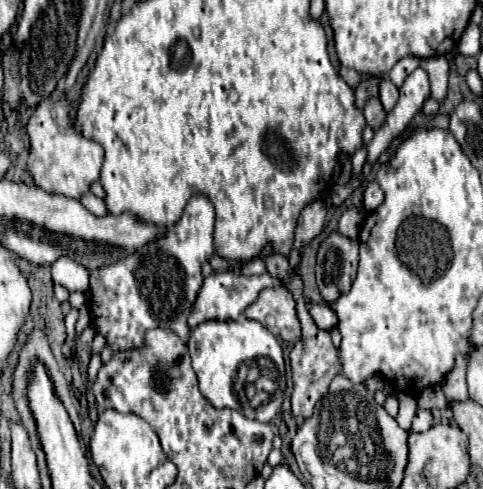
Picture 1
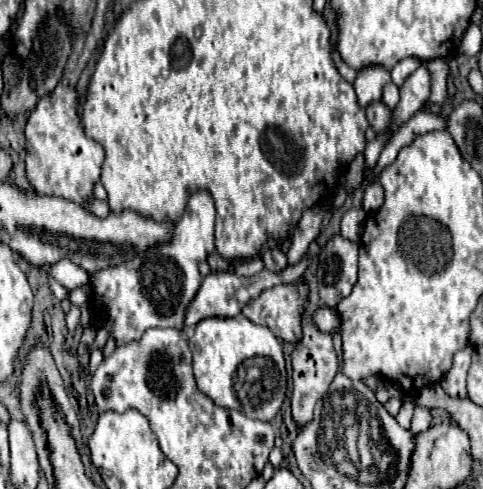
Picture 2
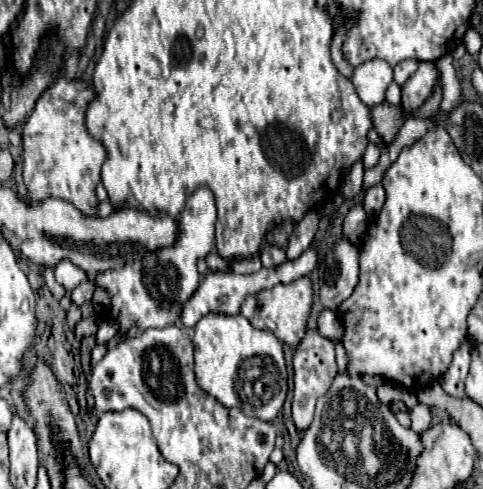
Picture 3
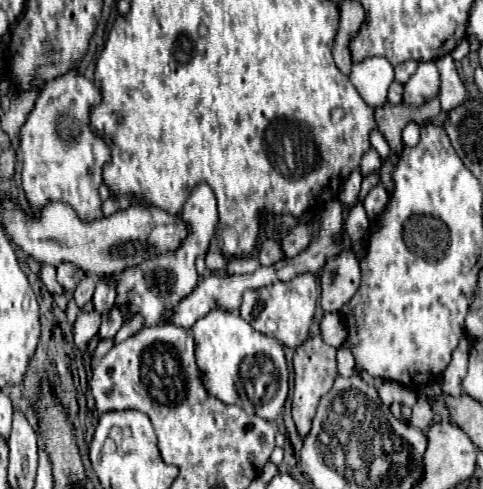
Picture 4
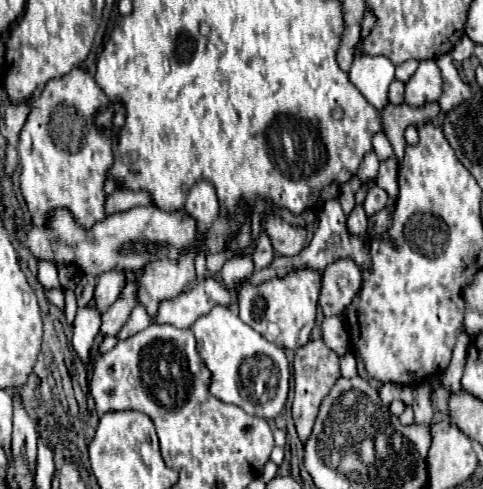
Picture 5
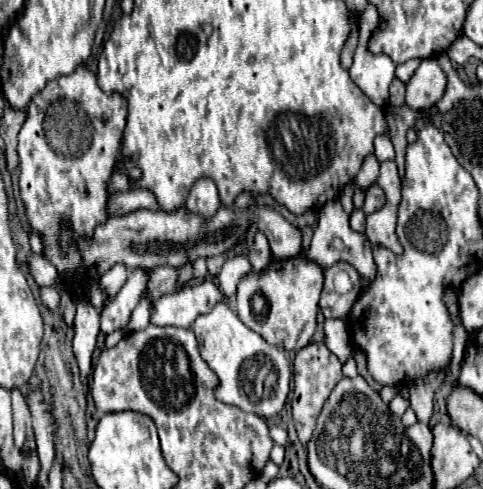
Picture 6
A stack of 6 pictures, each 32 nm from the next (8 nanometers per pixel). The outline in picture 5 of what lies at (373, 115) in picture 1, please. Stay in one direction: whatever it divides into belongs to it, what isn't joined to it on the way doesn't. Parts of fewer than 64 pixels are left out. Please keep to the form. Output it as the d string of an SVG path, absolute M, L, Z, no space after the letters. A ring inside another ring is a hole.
M436 102L436 104L420 106L420 108L412 108L412 106L408 106L408 104L398 104L398 106L388 104L388 106L384 106L384 108L380 110L382 132L384 132L386 138L390 140L398 162L402 162L404 148L406 148L404 130L406 130L410 124L414 124L414 122L428 122L428 120L432 120L432 116L438 116L438 114L440 114L438 102Z

